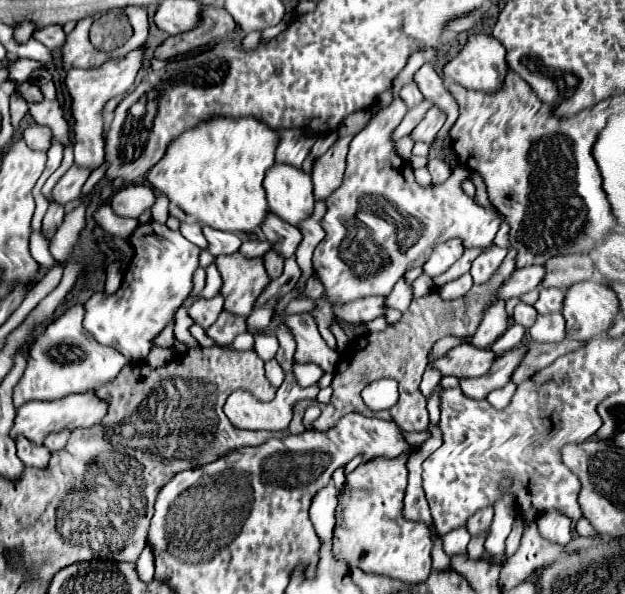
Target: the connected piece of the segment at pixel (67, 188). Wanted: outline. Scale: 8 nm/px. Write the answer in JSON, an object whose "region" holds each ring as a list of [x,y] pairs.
{"region":[[[71,166],[71,170],[59,180],[59,184],[53,190],[53,196],[59,204],[67,204],[71,200],[81,198],[81,188],[87,182],[91,170],[81,168],[81,166]]]}

